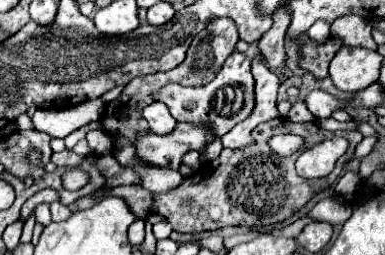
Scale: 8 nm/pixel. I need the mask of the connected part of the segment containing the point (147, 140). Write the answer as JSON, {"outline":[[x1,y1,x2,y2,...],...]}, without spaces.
{"outline":[[177,123,177,129,173,129,173,133,167,135,155,135,155,133,145,133,135,141,135,155,143,165,149,167,161,167,161,169,179,169,181,165,181,157,191,151,191,149,201,149,205,145,205,141,213,139,213,135,209,133,207,127,195,127,195,125,187,125,187,123]]}

